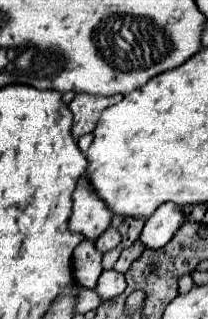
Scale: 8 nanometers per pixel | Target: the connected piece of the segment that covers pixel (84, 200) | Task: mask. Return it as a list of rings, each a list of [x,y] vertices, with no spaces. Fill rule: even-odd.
[[[87,175],[79,177],[71,199],[73,215],[69,221],[69,229],[79,231],[85,235],[85,239],[95,241],[111,225],[113,213],[107,209],[107,205],[103,205],[101,197],[95,197],[95,189],[91,189]]]

